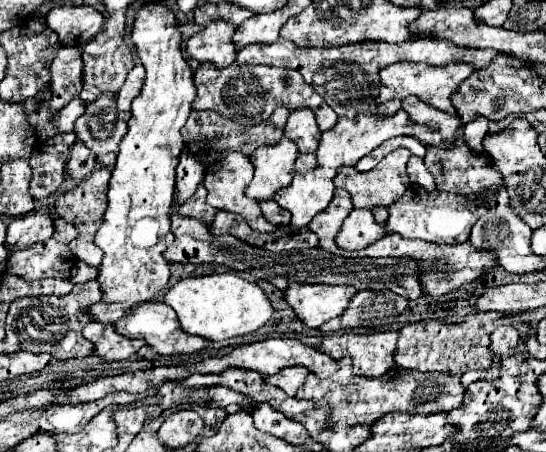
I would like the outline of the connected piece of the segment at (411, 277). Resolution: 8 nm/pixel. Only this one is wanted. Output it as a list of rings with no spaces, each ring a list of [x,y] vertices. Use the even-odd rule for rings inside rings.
[[[173,210],[174,242],[163,253],[169,262],[182,264],[225,264],[233,270],[247,272],[255,278],[271,282],[275,288],[285,290],[289,282],[303,282],[303,284],[343,284],[353,286],[357,290],[389,290],[409,300],[417,300],[423,296],[421,286],[421,262],[415,258],[343,258],[329,254],[323,248],[307,248],[307,250],[289,250],[289,252],[269,252],[265,248],[251,246],[231,234],[213,236],[209,226],[193,218],[175,218],[177,210]]]

